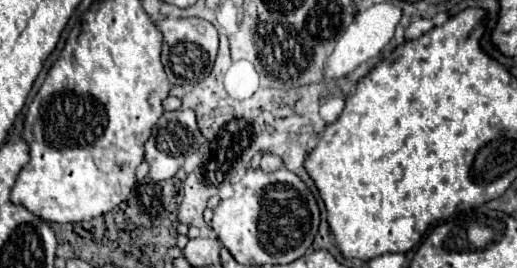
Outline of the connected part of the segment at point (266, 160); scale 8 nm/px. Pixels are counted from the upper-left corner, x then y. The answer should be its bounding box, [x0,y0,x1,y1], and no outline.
[261,154,283,172]

